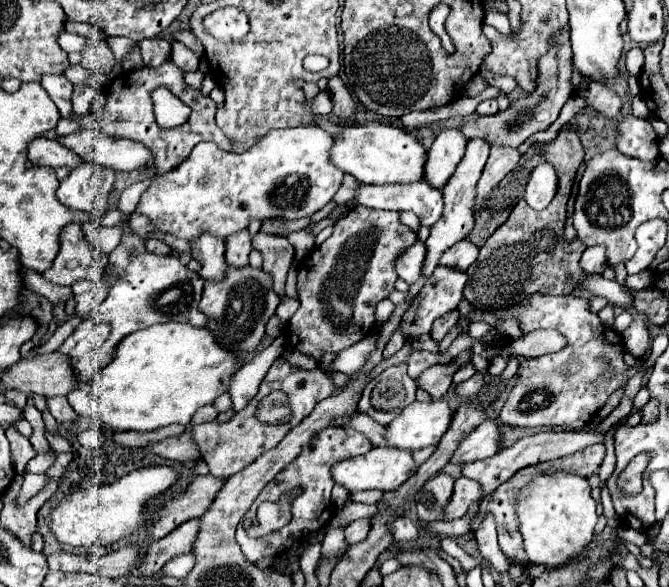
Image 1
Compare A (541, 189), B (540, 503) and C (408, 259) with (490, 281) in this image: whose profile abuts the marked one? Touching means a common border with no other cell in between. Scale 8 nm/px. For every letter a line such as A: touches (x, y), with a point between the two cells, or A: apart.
A: touches (553, 197)
B: apart
C: apart

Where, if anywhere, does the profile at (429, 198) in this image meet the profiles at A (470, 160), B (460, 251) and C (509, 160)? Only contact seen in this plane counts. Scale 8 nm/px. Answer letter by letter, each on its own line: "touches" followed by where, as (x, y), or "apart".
A: touches (442, 210)
B: apart
C: apart

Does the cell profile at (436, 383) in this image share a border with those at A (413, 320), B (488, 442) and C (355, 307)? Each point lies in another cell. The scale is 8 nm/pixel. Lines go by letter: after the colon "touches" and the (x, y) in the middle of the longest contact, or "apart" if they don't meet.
A: apart
B: apart
C: apart

